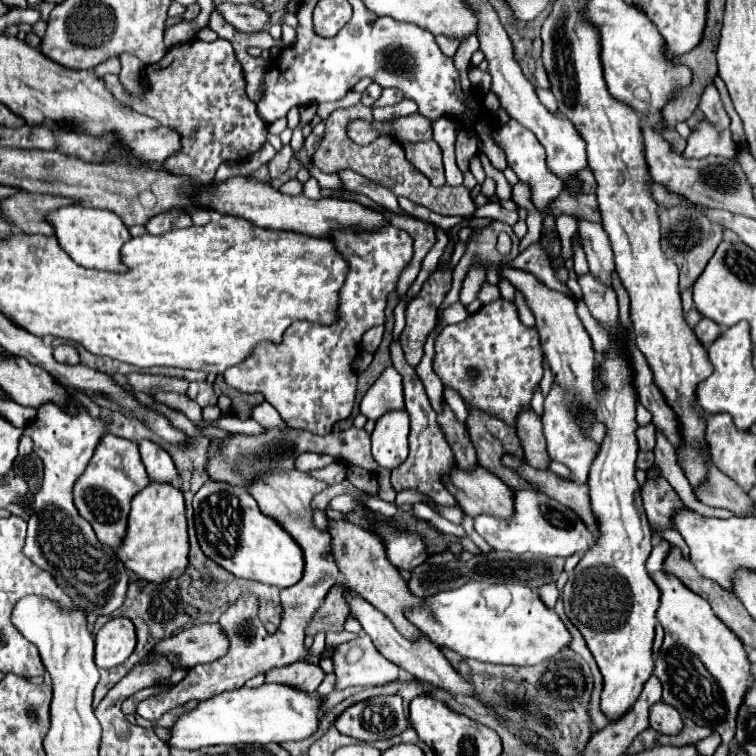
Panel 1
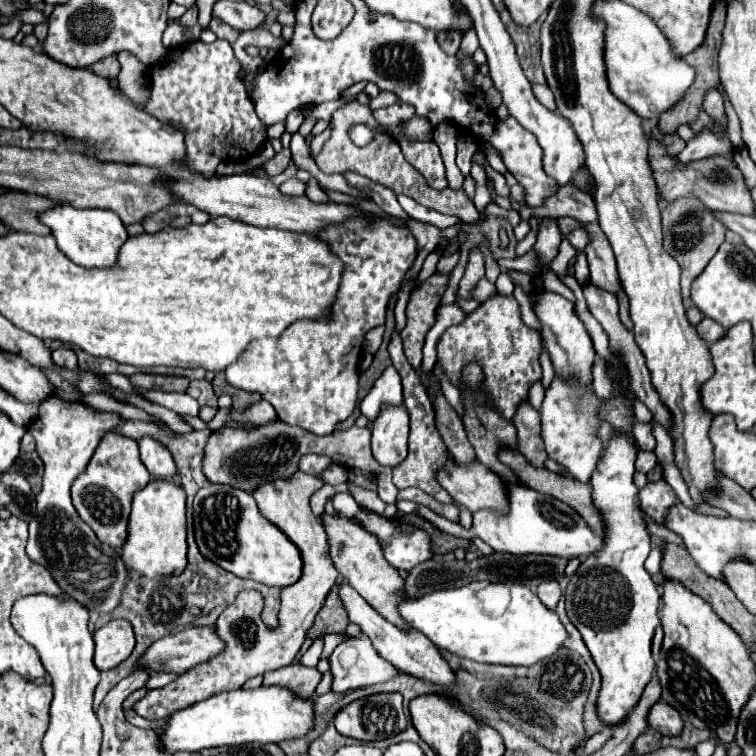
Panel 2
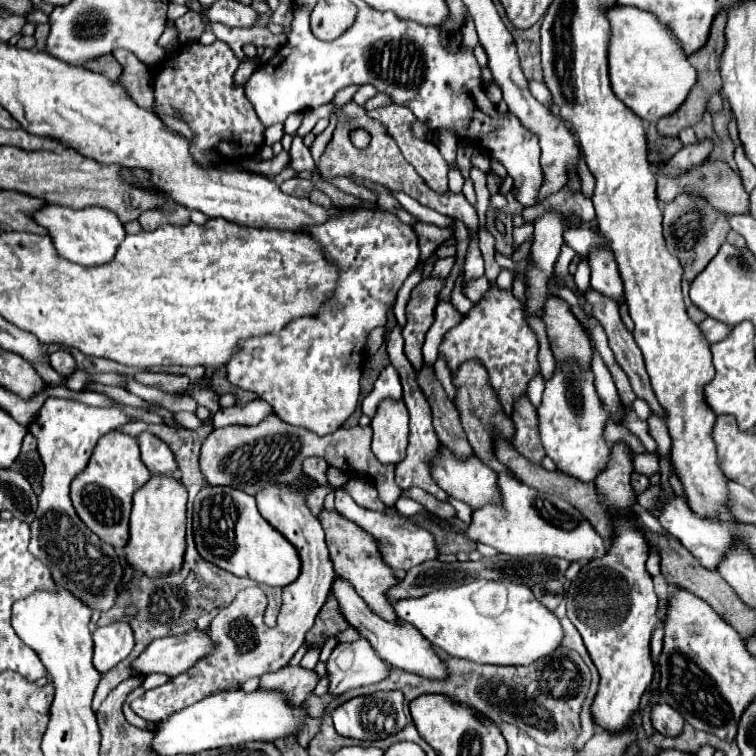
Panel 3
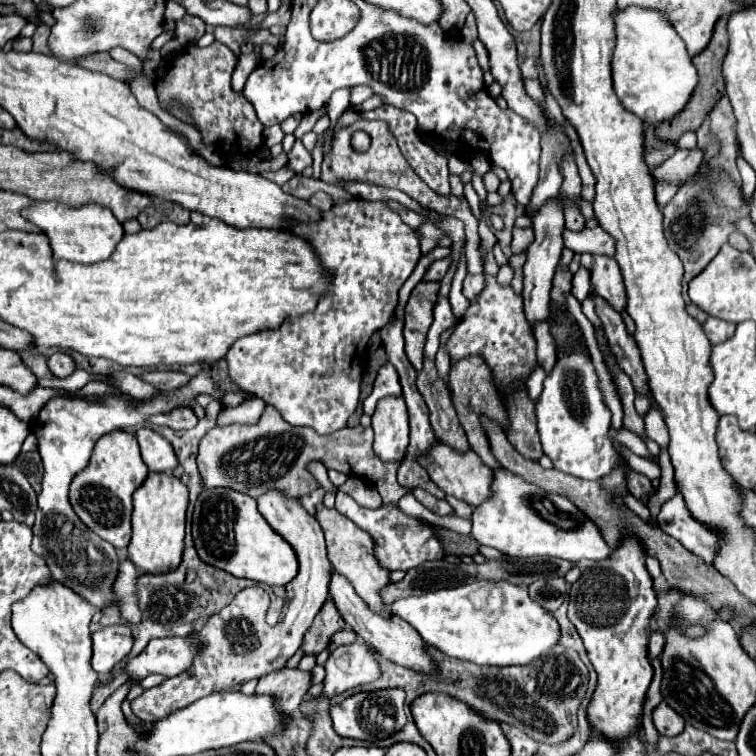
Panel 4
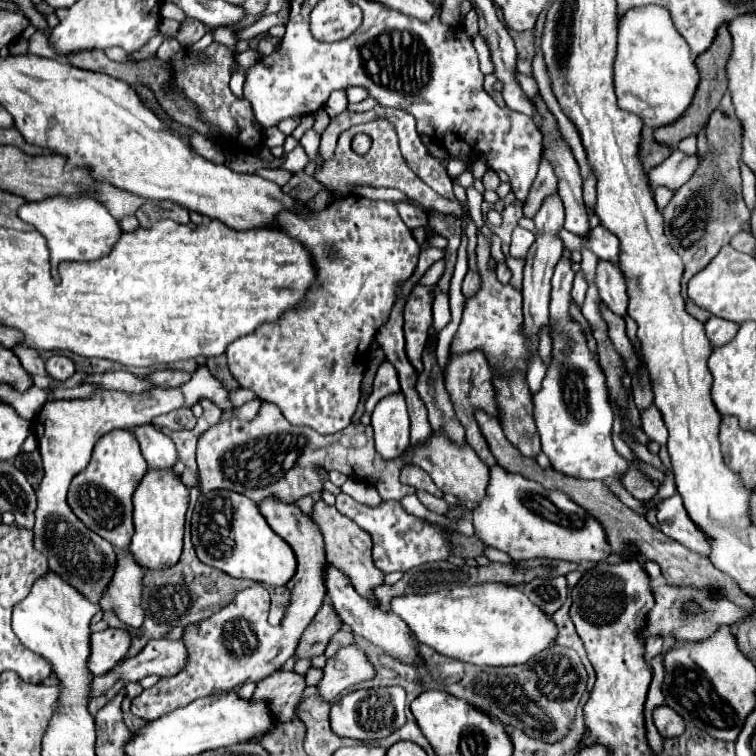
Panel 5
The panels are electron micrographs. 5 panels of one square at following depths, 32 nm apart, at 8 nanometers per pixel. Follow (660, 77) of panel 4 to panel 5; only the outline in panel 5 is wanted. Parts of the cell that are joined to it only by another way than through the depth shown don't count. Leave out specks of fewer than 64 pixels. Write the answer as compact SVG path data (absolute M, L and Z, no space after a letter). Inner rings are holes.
M648 4L624 14L618 22L618 52L614 60L614 88L622 110L640 116L644 126L652 130L668 126L690 106L698 80L694 56L674 28L668 8Z

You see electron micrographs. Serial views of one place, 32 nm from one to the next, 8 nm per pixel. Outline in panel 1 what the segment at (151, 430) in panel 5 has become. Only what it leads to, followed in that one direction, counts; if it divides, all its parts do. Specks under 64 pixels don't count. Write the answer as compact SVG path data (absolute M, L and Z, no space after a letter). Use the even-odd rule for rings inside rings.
M150 440L140 442L140 454L142 462L154 482L174 482L178 478L176 466L166 450L162 450L158 444Z

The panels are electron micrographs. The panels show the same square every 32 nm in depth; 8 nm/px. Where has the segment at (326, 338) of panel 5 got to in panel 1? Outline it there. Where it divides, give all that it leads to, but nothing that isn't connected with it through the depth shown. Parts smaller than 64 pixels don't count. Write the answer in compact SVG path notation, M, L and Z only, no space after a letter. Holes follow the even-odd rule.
M392 224L384 226L384 230L376 230L376 234L364 234L364 230L340 230L340 234L332 234L330 240L334 248L348 262L348 274L340 290L338 322L334 322L332 326L316 326L312 322L294 322L284 332L284 338L280 344L260 342L260 346L256 346L256 350L252 350L252 354L244 362L230 366L224 372L226 384L246 394L260 392L266 398L266 402L270 402L278 410L278 414L288 426L302 428L314 434L332 432L332 426L338 420L346 420L352 414L354 400L356 400L356 382L358 382L358 376L354 372L354 360L360 352L362 336L372 326L384 324L384 308L386 308L388 294L396 290L402 270L410 264L414 256L412 236L408 236L406 230L400 230Z

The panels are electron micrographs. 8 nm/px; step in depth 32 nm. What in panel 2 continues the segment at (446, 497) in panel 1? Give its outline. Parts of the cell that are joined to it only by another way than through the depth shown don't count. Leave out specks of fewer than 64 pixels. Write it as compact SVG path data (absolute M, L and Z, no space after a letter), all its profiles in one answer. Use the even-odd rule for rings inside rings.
M398 332L392 334L392 340L388 344L388 352L390 352L390 360L392 360L392 366L398 370L398 374L402 376L402 386L404 386L404 406L408 408L410 412L410 440L408 440L408 456L406 460L394 468L394 484L398 490L402 488L410 488L410 486L416 486L416 488L422 488L424 492L428 492L430 496L434 496L438 502L444 502L444 504L450 504L452 498L450 494L440 488L440 484L436 482L436 470L438 466L444 462L444 458L448 458L448 448L446 444L442 442L436 426L434 426L434 410L432 410L432 404L430 404L430 398L424 390L424 386L420 384L420 378L418 378L418 372L410 366L410 362L406 360L404 352L402 352L402 338Z

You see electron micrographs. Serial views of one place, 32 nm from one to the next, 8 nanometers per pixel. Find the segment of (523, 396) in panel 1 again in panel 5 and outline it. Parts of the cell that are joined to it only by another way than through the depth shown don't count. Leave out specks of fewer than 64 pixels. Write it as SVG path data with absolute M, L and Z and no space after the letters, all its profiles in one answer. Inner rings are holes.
M468 188L468 204L470 204L470 216L474 220L474 224L478 226L478 246L476 246L476 266L478 266L478 274L480 274L480 290L466 298L464 304L464 312L462 312L462 322L460 328L452 340L450 350L454 354L464 354L464 352L472 352L472 350L482 350L488 358L488 362L502 372L508 370L526 370L526 360L530 356L528 344L522 336L522 292L514 290L510 284L502 284L498 282L496 274L490 270L488 262L490 262L490 240L486 236L482 236L480 228L484 224L482 220L482 212L480 212L480 204L482 204L482 194L474 188Z

